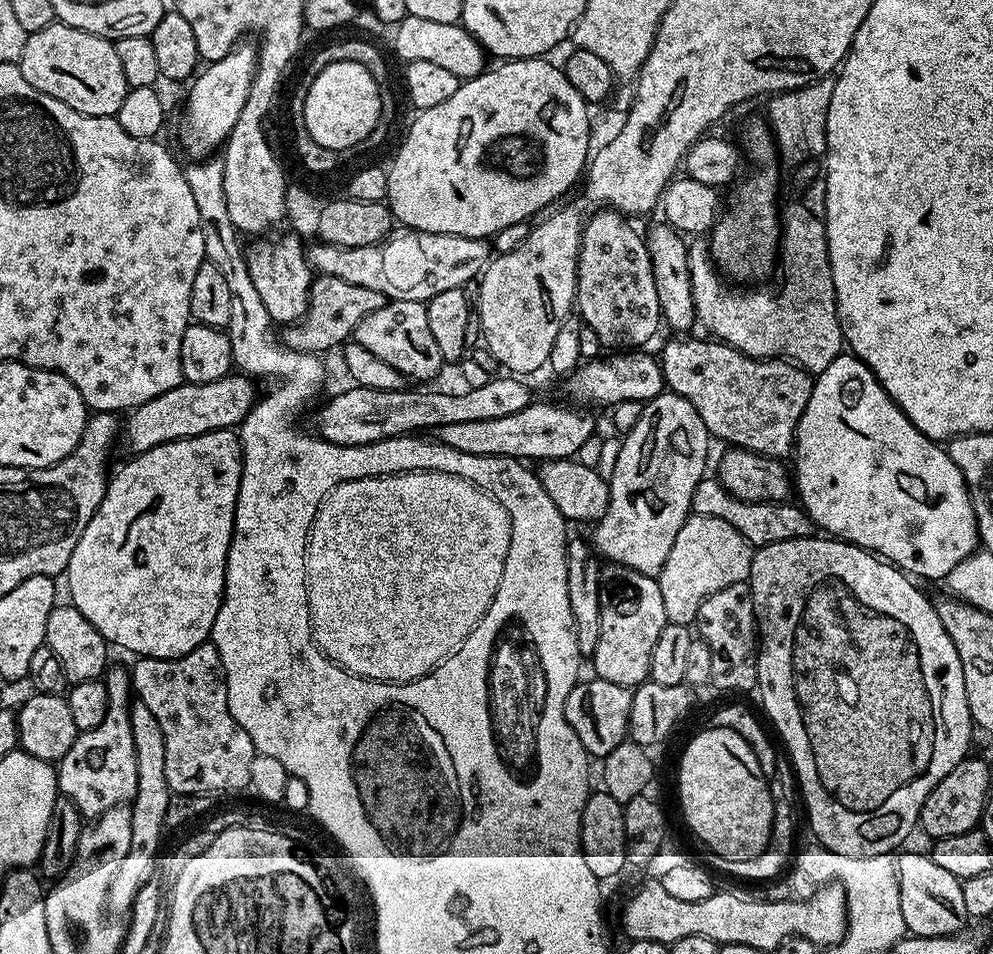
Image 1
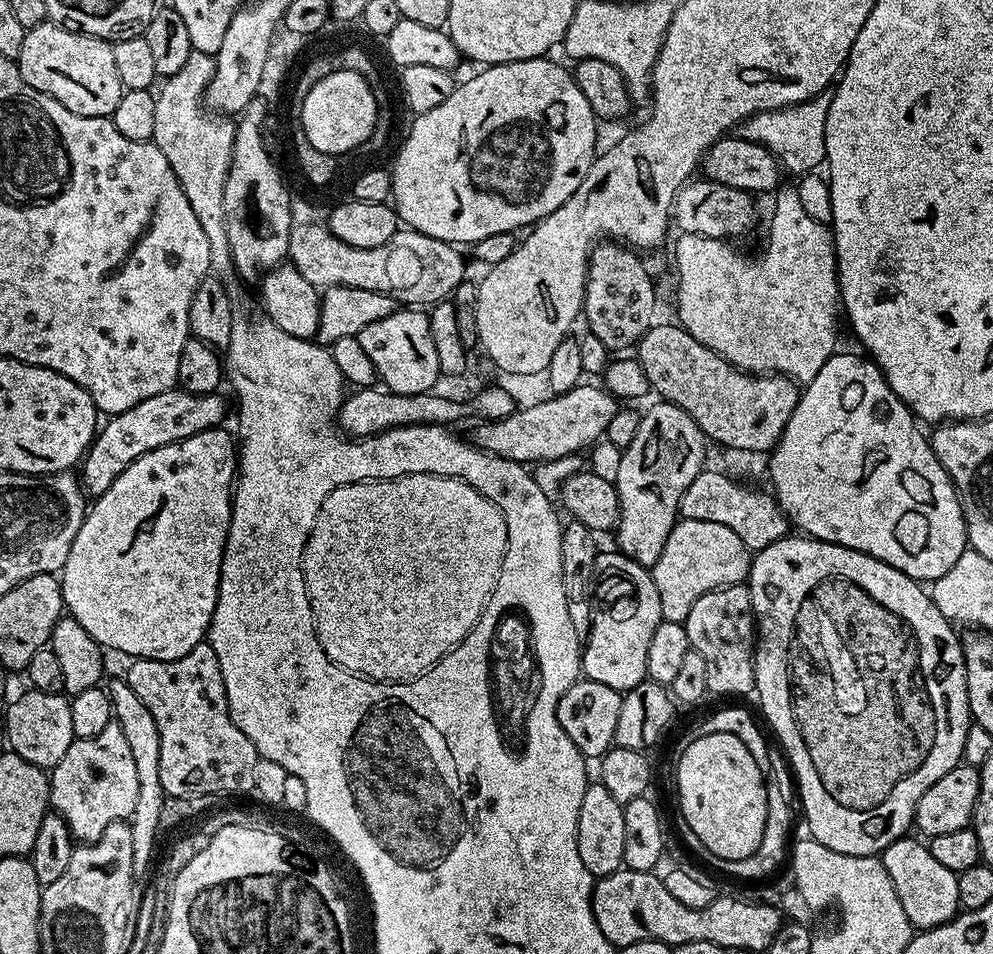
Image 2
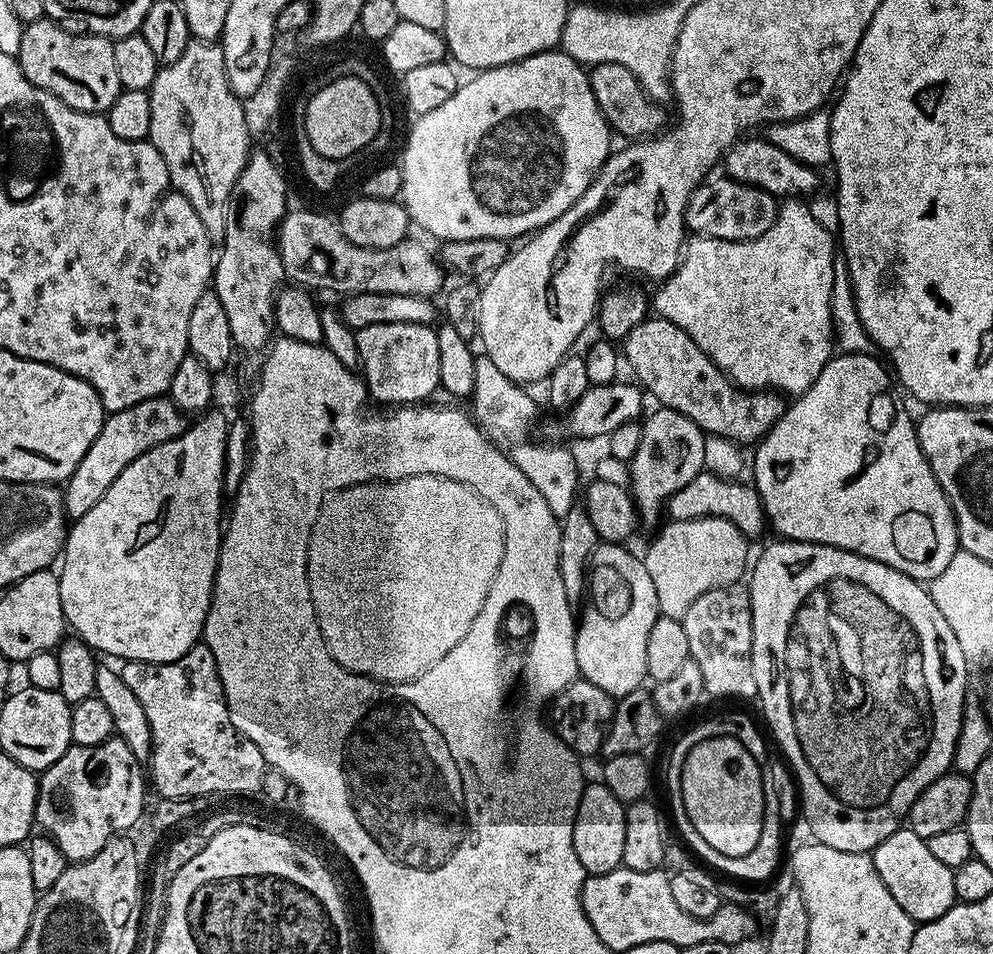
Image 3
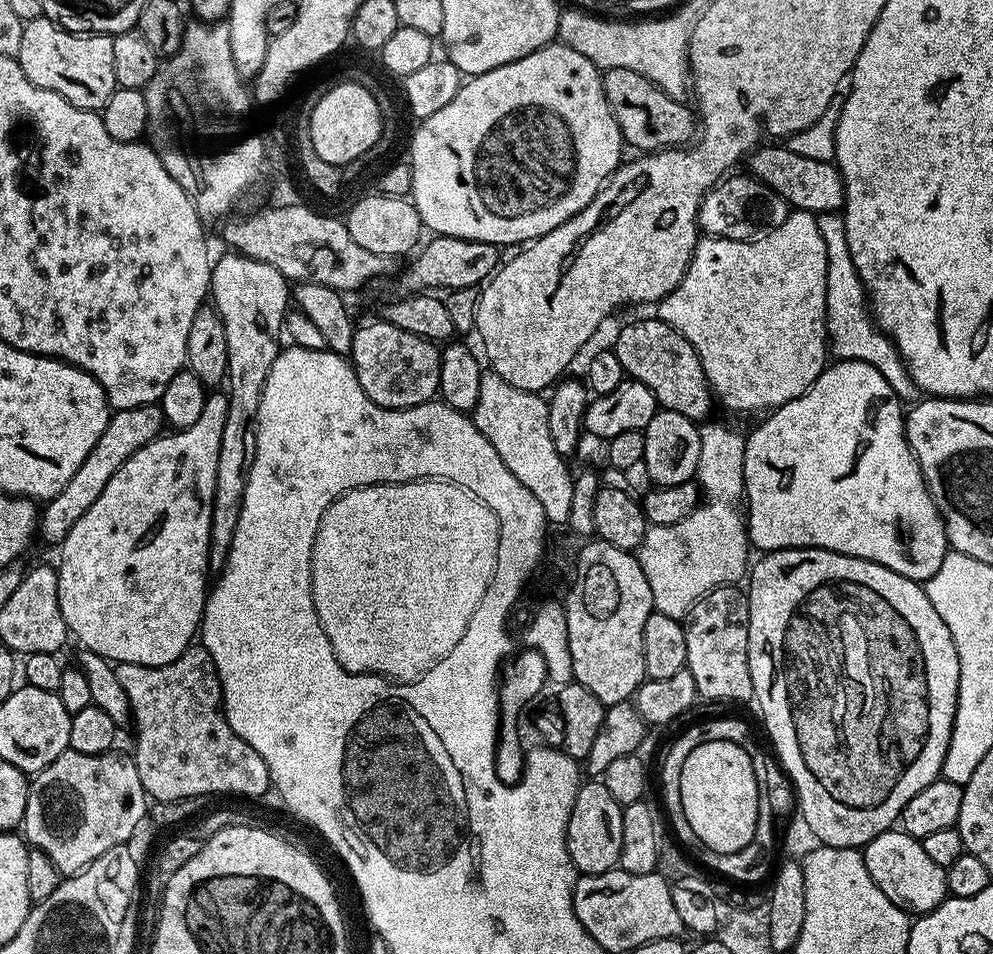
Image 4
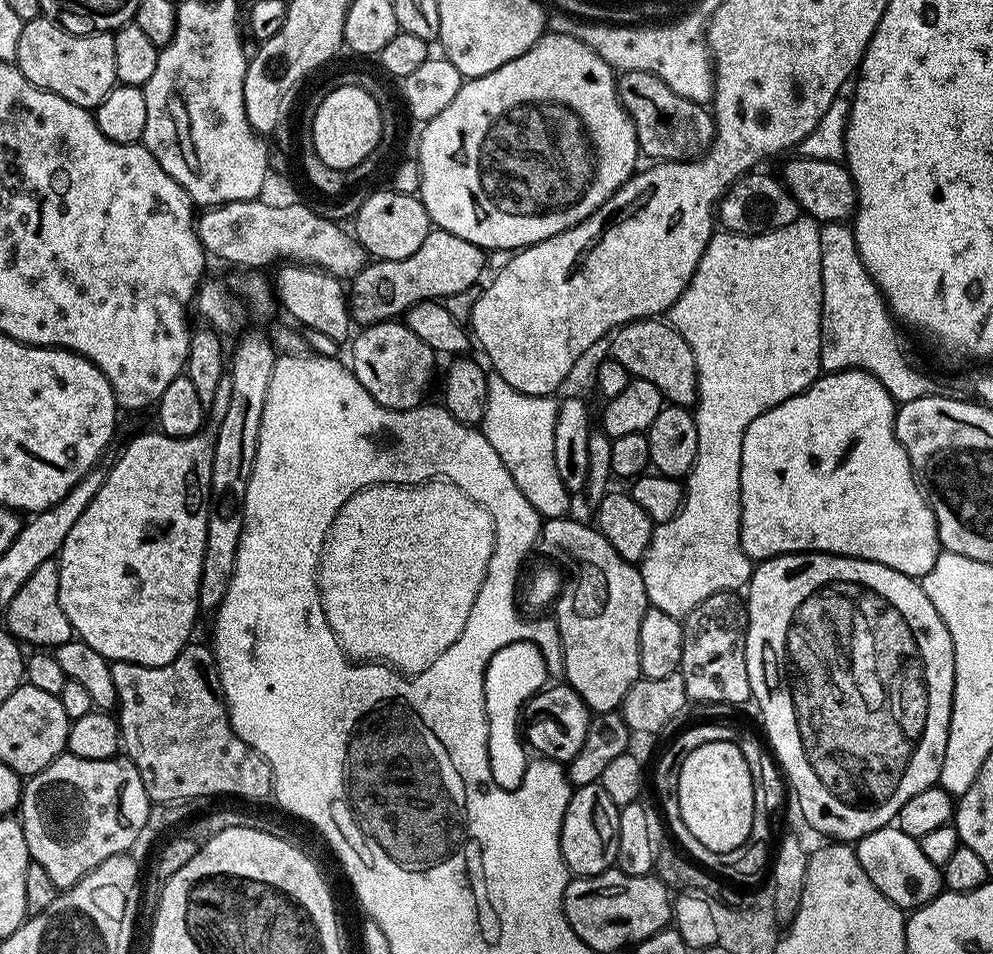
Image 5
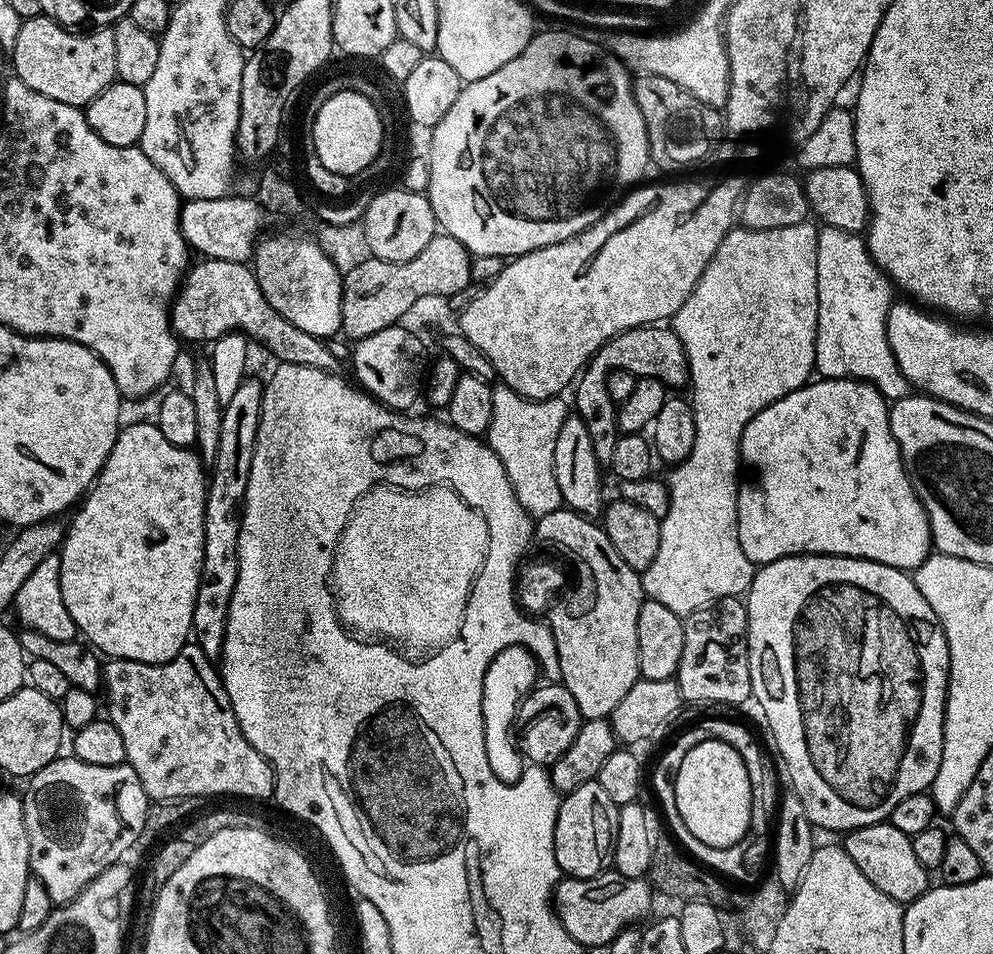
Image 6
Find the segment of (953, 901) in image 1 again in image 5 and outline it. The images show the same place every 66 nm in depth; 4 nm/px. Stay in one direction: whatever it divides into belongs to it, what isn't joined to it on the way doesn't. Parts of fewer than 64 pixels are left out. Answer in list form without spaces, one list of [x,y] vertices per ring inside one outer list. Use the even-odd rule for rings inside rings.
[[[899,826],[879,828],[855,841],[856,857],[866,870],[866,878],[878,886],[878,890],[901,910],[915,910],[928,904],[942,891],[941,865],[930,862],[922,854],[920,841],[906,834]]]

